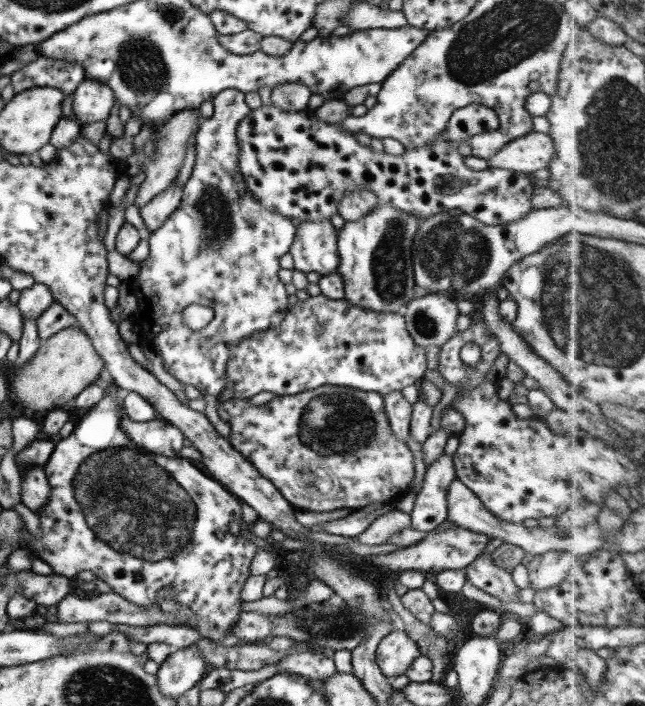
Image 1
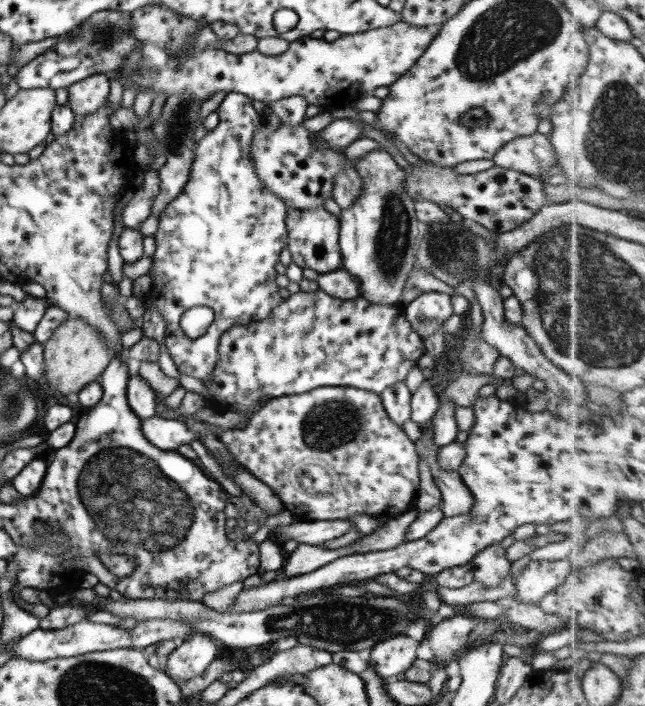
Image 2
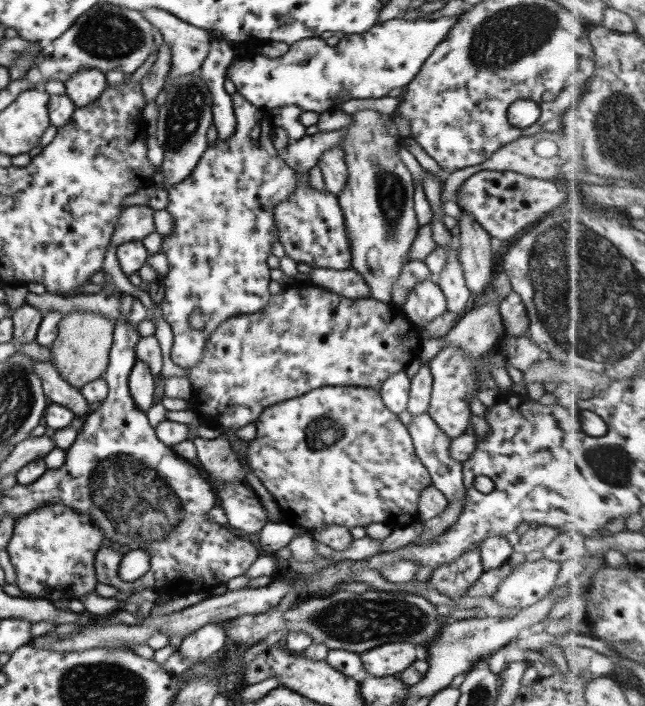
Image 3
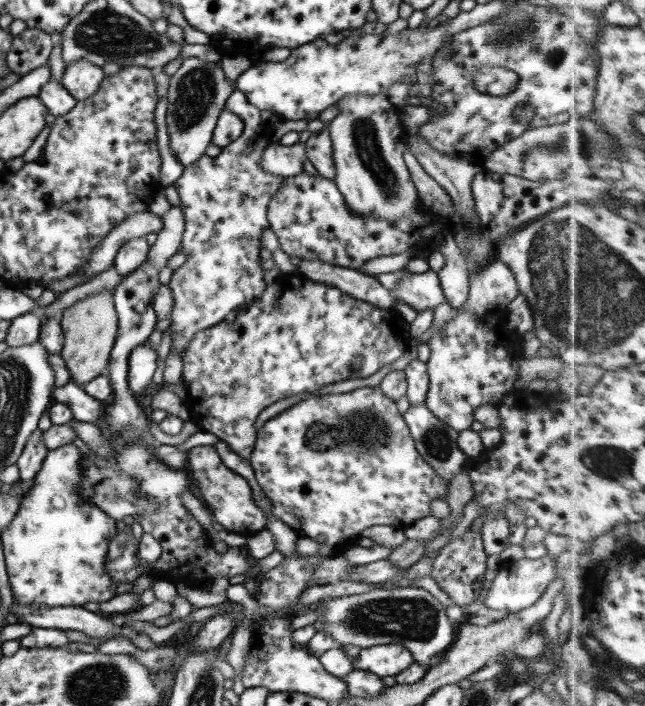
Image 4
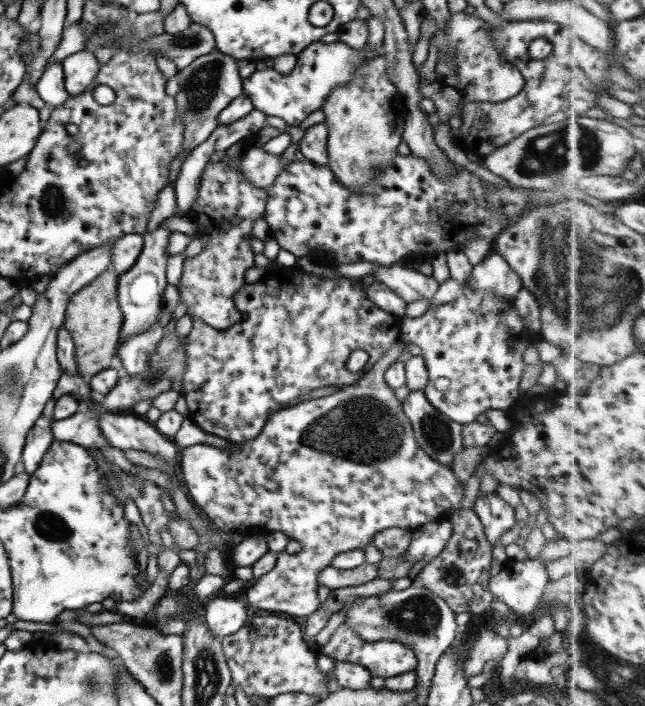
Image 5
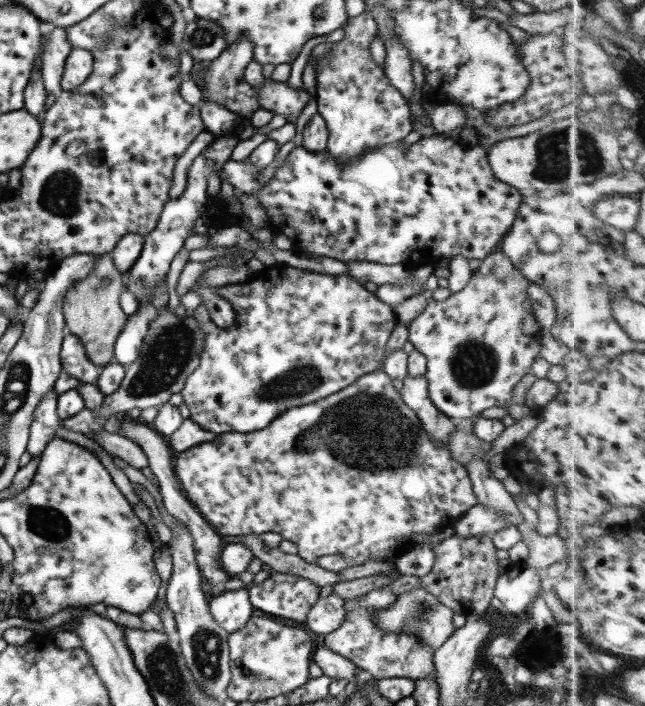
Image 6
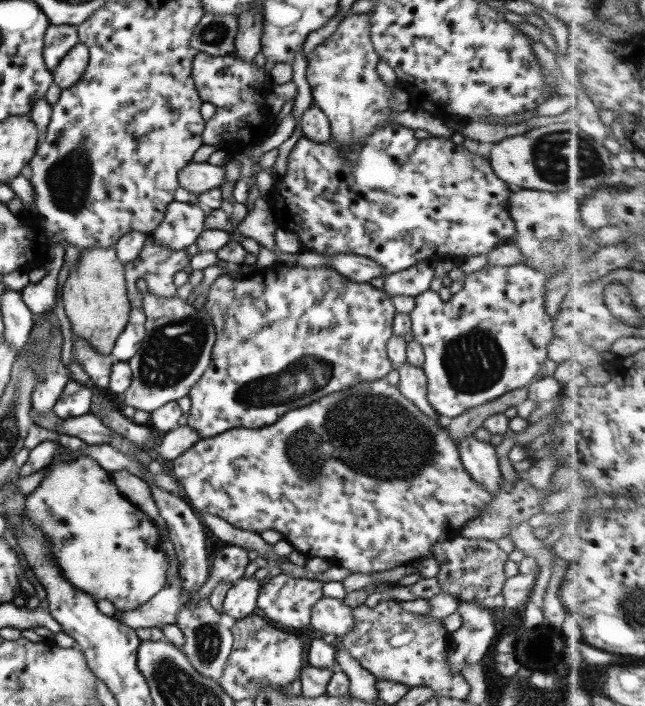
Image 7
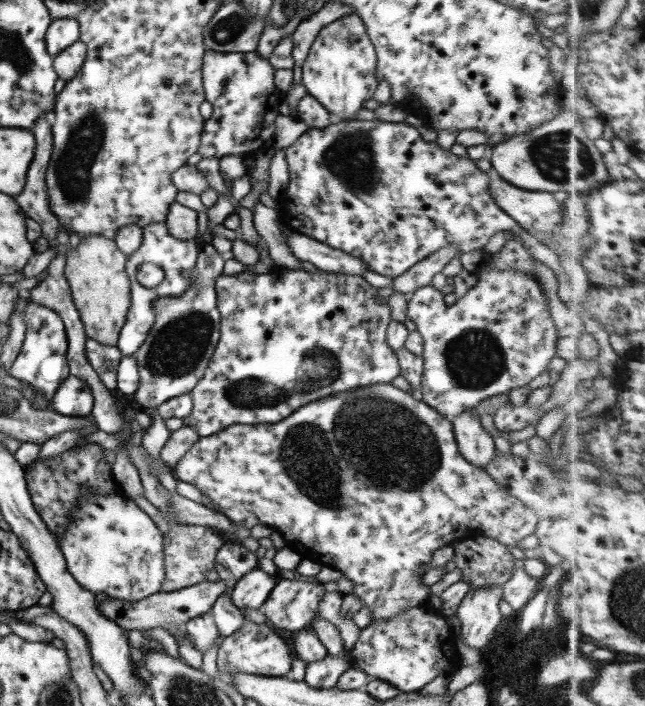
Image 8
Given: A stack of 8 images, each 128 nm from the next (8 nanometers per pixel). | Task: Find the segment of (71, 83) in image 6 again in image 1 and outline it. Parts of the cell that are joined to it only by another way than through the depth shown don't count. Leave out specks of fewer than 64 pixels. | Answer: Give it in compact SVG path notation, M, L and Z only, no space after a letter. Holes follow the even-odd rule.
M86 78L72 94L74 116L81 124L106 121L114 107L115 95L110 86Z

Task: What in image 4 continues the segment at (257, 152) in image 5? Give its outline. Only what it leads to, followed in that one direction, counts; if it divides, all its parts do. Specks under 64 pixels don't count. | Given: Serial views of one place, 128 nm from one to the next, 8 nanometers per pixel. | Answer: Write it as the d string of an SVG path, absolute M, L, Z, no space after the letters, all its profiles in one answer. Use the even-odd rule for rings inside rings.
M272 142L260 157L262 170L283 177L296 176L303 170L308 160L304 143L284 147Z

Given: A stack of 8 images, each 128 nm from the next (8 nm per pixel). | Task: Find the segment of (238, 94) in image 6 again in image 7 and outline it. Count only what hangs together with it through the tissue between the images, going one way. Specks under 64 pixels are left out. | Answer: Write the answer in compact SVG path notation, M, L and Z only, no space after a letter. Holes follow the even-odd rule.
M259 8L245 10L239 15L238 24L232 55L242 60L254 60L256 54L261 51L261 10Z

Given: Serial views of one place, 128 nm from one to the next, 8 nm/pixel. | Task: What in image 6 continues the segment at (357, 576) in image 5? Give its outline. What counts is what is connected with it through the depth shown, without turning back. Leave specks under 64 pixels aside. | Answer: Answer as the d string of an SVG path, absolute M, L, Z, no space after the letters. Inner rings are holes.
M256 534L245 535L244 539L239 542L250 547L256 558L260 558L263 564L270 566L271 572L294 574L294 576L310 580L318 587L334 587L340 583L338 573L306 563L298 554L287 554L278 548L272 549L264 545Z

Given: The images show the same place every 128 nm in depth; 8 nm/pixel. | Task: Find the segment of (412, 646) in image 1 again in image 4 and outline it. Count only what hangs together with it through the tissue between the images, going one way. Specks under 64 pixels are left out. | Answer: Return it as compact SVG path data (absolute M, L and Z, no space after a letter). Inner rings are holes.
M383 643L369 648L338 646L358 670L384 676L396 676L415 662L409 650L400 644Z

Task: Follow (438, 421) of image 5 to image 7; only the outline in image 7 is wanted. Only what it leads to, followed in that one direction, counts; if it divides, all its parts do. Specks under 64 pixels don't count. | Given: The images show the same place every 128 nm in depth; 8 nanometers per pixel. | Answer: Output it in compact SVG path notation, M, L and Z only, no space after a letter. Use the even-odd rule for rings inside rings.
M406 362L398 367L400 376L399 391L413 402L420 412L429 416L432 420L445 422L446 420L439 415L427 399L427 378L421 367L410 365Z

